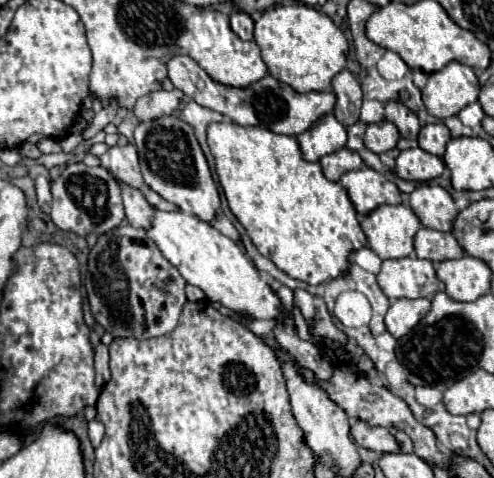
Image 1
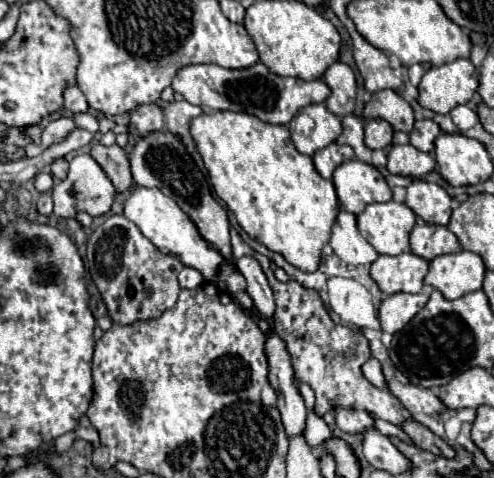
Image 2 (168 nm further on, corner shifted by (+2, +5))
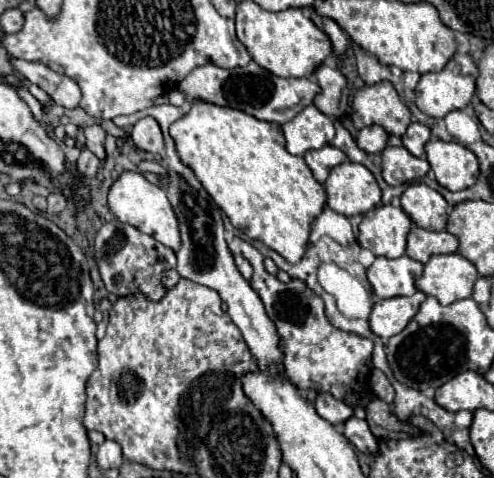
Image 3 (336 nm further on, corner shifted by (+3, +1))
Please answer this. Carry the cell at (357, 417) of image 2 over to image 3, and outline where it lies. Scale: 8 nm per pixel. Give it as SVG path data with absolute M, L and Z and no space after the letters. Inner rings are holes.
M319 394L317 396L317 402L315 402L315 410L317 414L327 420L329 424L345 424L351 416L353 416L353 408L347 406L345 402L341 400L335 400L333 396L329 394Z

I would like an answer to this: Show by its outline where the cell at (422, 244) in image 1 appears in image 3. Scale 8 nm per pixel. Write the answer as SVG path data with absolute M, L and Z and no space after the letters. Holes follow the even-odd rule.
M413 226L407 236L407 256L419 260L421 264L425 264L435 254L457 252L457 248L459 248L457 238L445 230L429 232L419 226Z

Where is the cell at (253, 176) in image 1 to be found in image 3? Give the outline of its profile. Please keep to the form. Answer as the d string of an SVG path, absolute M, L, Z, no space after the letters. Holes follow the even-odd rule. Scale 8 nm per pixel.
M193 102L191 110L177 120L171 128L171 136L181 160L193 168L195 176L209 192L213 202L229 216L231 224L245 232L253 240L261 240L271 250L279 252L287 262L301 262L305 248L309 246L309 234L313 220L323 212L327 204L325 188L313 178L303 156L293 156L285 148L285 136L279 124L261 122L241 110L221 108L209 102Z

